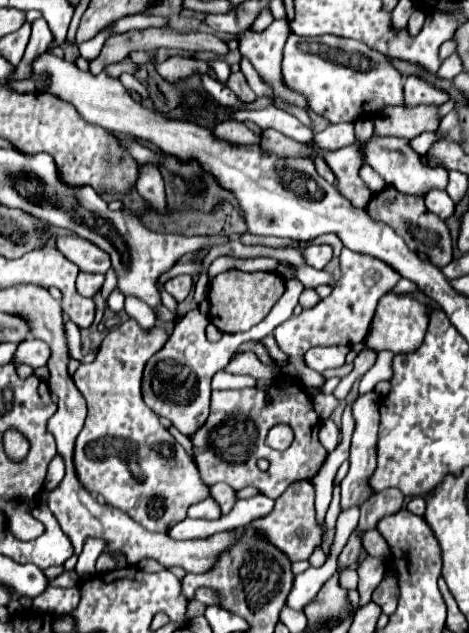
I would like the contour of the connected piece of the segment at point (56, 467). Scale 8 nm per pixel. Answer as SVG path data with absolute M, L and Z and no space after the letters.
M56 456L48 468L48 476L46 476L46 490L52 490L58 486L58 482L64 478L64 462L60 460L60 456Z

